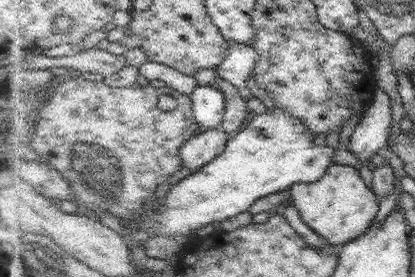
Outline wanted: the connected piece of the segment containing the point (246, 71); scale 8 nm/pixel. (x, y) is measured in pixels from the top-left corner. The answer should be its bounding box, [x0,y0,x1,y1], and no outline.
[219,40,261,98]

